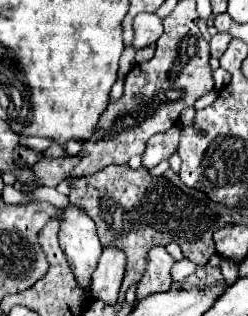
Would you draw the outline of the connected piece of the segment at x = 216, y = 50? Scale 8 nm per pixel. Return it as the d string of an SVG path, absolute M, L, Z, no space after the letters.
M217 32L217 34L211 38L211 42L209 42L209 46L211 46L211 56L221 58L223 52L225 52L225 48L227 48L227 44L229 44L229 40L231 40L229 34Z

